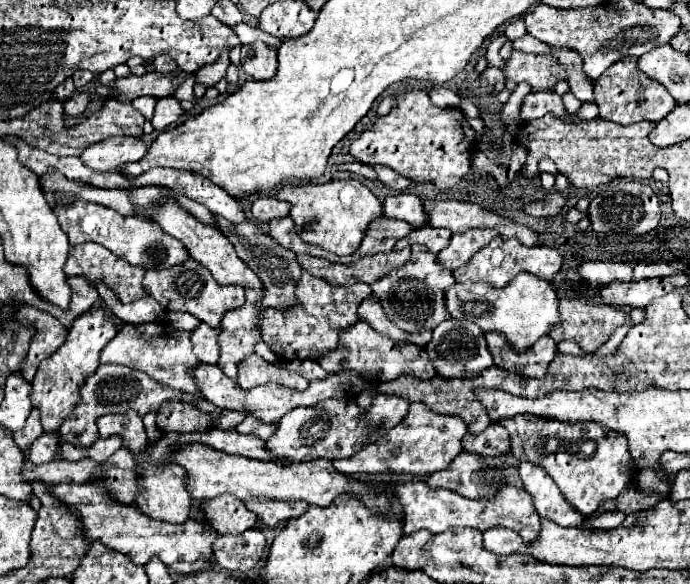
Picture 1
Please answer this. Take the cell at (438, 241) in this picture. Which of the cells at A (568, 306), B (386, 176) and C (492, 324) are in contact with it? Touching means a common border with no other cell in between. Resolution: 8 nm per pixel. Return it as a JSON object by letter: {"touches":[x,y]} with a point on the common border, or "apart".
{"A":"apart","B":"apart","C":"apart"}

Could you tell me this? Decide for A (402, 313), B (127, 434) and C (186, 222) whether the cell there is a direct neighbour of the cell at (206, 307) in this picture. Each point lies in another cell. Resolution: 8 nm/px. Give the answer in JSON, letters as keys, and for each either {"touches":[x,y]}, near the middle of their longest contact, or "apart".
{"A":"apart","B":"apart","C":{"touches":[213,277]}}

